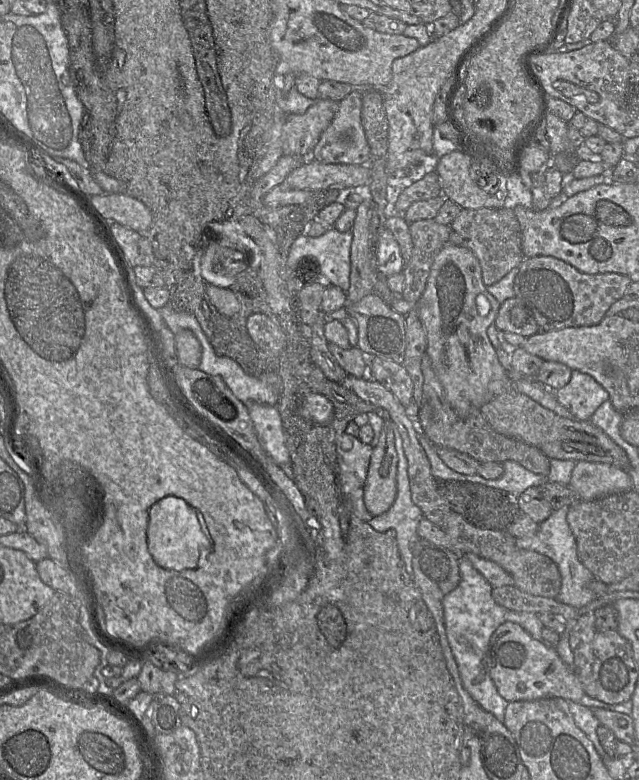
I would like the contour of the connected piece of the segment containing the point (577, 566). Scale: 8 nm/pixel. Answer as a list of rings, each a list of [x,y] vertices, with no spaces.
[[[569,506],[553,510],[550,516],[539,524],[535,535],[516,539],[516,545],[521,549],[543,554],[558,566],[562,583],[556,600],[568,604],[579,611],[595,599],[592,591],[588,589],[588,584],[595,577],[578,558],[576,539],[566,518],[568,510]]]

